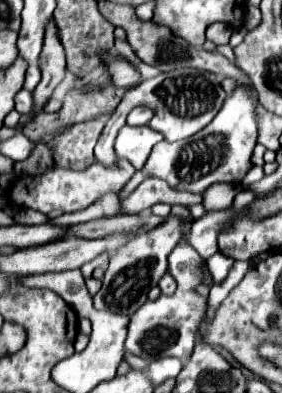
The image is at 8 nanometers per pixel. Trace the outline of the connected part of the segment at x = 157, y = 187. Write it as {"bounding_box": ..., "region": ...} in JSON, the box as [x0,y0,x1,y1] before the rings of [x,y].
{"bounding_box":[121,177,201,215],"region":[[[145,177],[145,181],[127,197],[121,201],[125,215],[141,213],[143,209],[149,209],[155,203],[169,203],[169,205],[191,205],[201,203],[201,195],[193,195],[189,191],[177,191],[167,185],[167,181],[159,177]]]}

